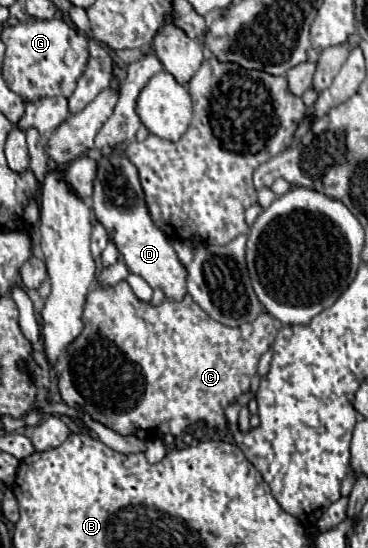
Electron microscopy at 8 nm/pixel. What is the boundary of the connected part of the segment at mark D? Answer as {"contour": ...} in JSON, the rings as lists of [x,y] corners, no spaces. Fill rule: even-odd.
{"contour":[[[113,149],[109,155],[101,155],[97,159],[97,177],[91,201],[95,219],[107,229],[109,241],[119,249],[127,269],[143,277],[153,289],[161,287],[165,291],[165,297],[169,299],[177,301],[185,297],[185,269],[179,263],[167,235],[151,219],[137,167],[119,149]]]}

